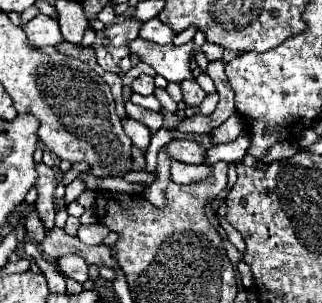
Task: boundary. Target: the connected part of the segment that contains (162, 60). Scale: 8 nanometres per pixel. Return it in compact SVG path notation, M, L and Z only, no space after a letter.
M136 38L130 42L130 52L136 52L142 62L150 64L160 76L172 80L172 82L184 82L188 78L194 78L190 62L194 54L194 42L190 40L184 46L176 44L156 44L144 38Z

